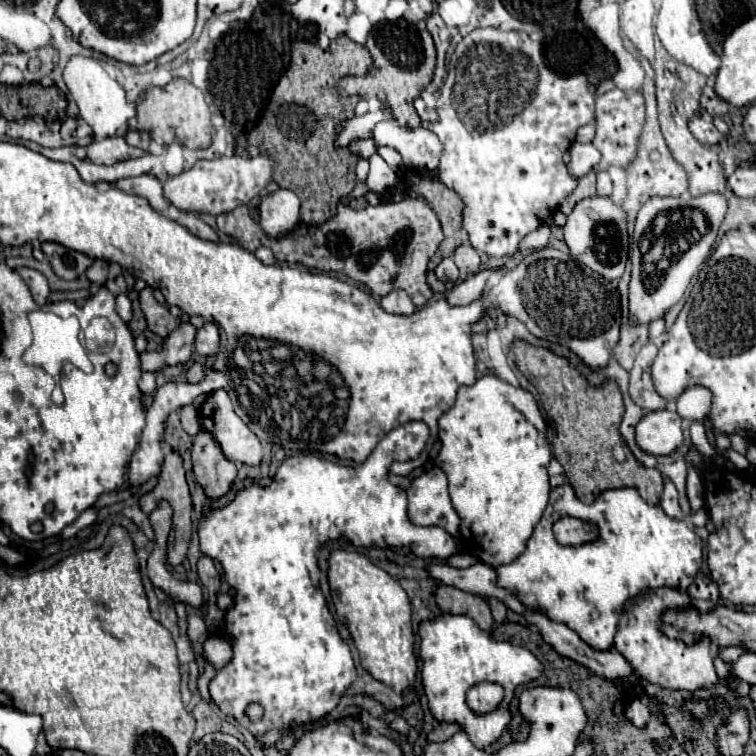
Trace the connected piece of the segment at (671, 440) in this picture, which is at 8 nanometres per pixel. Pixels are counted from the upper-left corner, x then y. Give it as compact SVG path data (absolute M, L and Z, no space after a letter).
M668 409L650 411L636 427L636 443L650 455L670 455L684 441L682 419Z

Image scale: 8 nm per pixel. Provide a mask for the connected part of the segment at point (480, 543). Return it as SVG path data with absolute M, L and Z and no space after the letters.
M484 375L476 379L474 385L462 385L458 389L454 407L446 411L438 423L442 449L436 457L436 465L448 477L450 499L462 521L460 539L464 549L490 567L512 563L526 549L550 495L546 471L550 447L546 441L546 423L534 397L522 387L514 387L496 375Z

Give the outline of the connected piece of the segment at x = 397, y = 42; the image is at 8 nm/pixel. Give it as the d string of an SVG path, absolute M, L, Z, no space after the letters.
M398 19L398 21L386 21L378 23L372 33L368 35L366 49L372 53L374 65L364 77L344 77L336 85L340 95L360 95L364 99L376 97L384 101L390 111L394 121L400 127L420 127L420 117L414 109L414 101L420 97L420 93L426 89L434 75L436 67L436 49L432 43L432 35L424 29L420 31L416 25Z

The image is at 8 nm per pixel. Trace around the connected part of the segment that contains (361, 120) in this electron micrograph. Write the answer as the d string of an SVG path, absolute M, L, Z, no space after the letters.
M382 111L368 113L368 115L364 115L364 117L352 117L352 119L344 121L336 145L338 145L338 147L346 147L346 145L348 145L352 139L356 139L356 137L370 137L370 131L372 131L372 127L378 123L378 119L384 119L384 113L382 113Z

